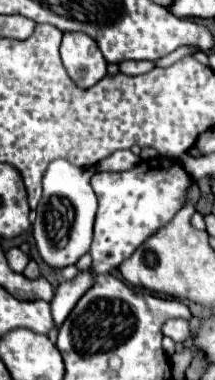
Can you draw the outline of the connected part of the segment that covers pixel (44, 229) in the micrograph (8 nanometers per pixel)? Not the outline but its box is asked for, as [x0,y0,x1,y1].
[31,159,97,271]

